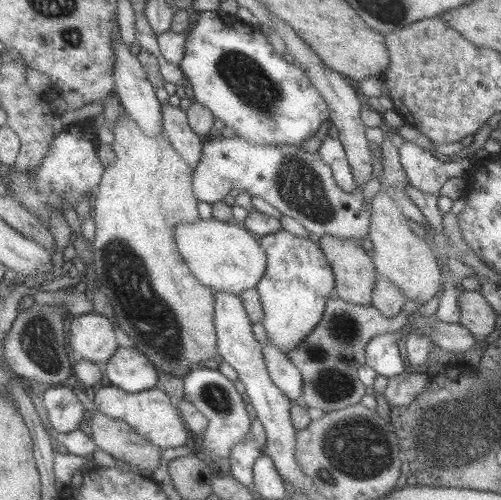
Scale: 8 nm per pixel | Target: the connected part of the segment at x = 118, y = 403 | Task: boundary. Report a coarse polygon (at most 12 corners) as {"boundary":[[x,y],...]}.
{"boundary":[[95,390],[96,410],[124,420],[161,450],[187,444],[174,400],[163,390]]}

